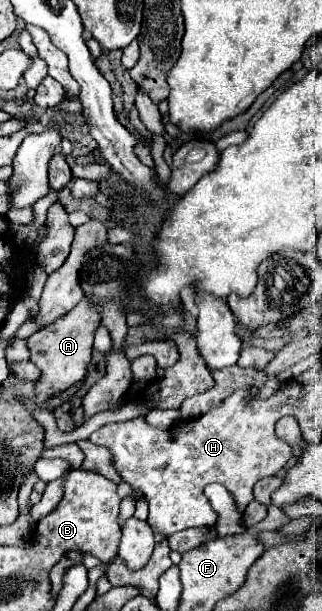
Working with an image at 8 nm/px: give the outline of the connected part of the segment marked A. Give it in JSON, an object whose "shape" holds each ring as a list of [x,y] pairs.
{"shape":[[[85,297],[69,313],[65,313],[65,317],[61,317],[59,321],[53,321],[51,325],[43,327],[41,331],[33,333],[27,339],[27,345],[31,351],[31,361],[41,369],[41,379],[39,379],[39,385],[35,391],[37,401],[45,401],[45,397],[59,393],[85,377],[87,365],[91,361],[93,337],[95,337],[95,331],[99,325],[101,325],[99,307],[95,305],[95,301],[91,297]]]}

